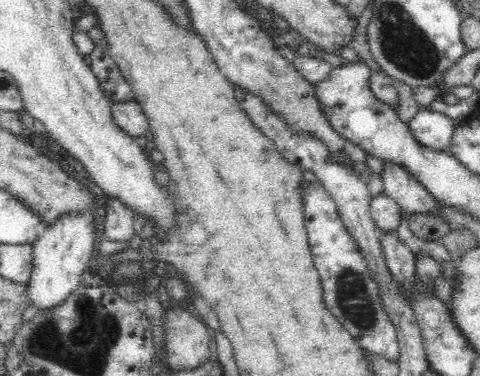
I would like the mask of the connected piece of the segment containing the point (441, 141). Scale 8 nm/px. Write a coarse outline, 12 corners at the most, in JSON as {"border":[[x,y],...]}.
{"border":[[427,107],[410,120],[416,143],[446,152],[456,127]]}

